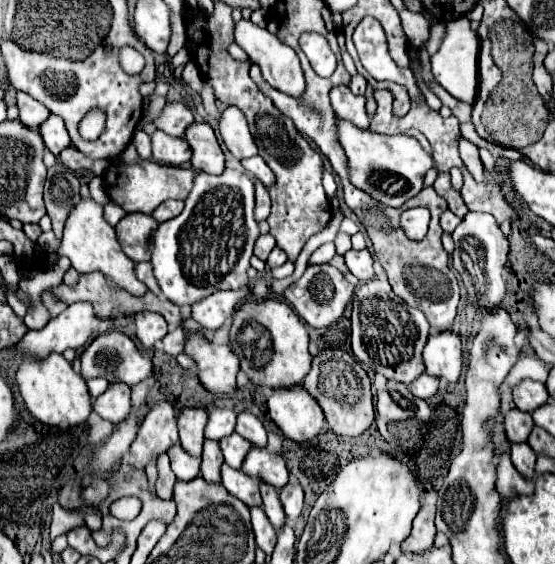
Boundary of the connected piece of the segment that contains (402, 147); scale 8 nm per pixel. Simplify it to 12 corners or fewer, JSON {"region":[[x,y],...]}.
{"region":[[339,120],[351,182],[399,208],[433,158],[415,138]]}

